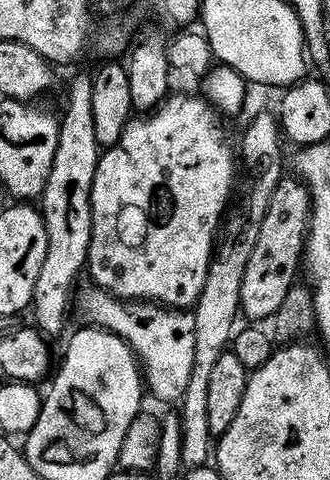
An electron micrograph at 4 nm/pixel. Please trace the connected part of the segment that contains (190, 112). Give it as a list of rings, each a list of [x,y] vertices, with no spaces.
[[[169,93],[168,97],[155,107],[147,116],[133,116],[128,119],[119,142],[107,147],[98,160],[98,168],[94,172],[94,184],[90,192],[90,208],[92,209],[92,235],[88,249],[87,273],[92,273],[91,281],[95,285],[125,300],[147,300],[159,302],[162,306],[173,308],[192,308],[199,300],[203,284],[206,283],[208,263],[212,259],[213,245],[217,229],[225,217],[224,205],[232,194],[232,185],[236,182],[238,154],[228,143],[228,134],[224,131],[221,115],[217,113],[211,102],[193,94]]]

